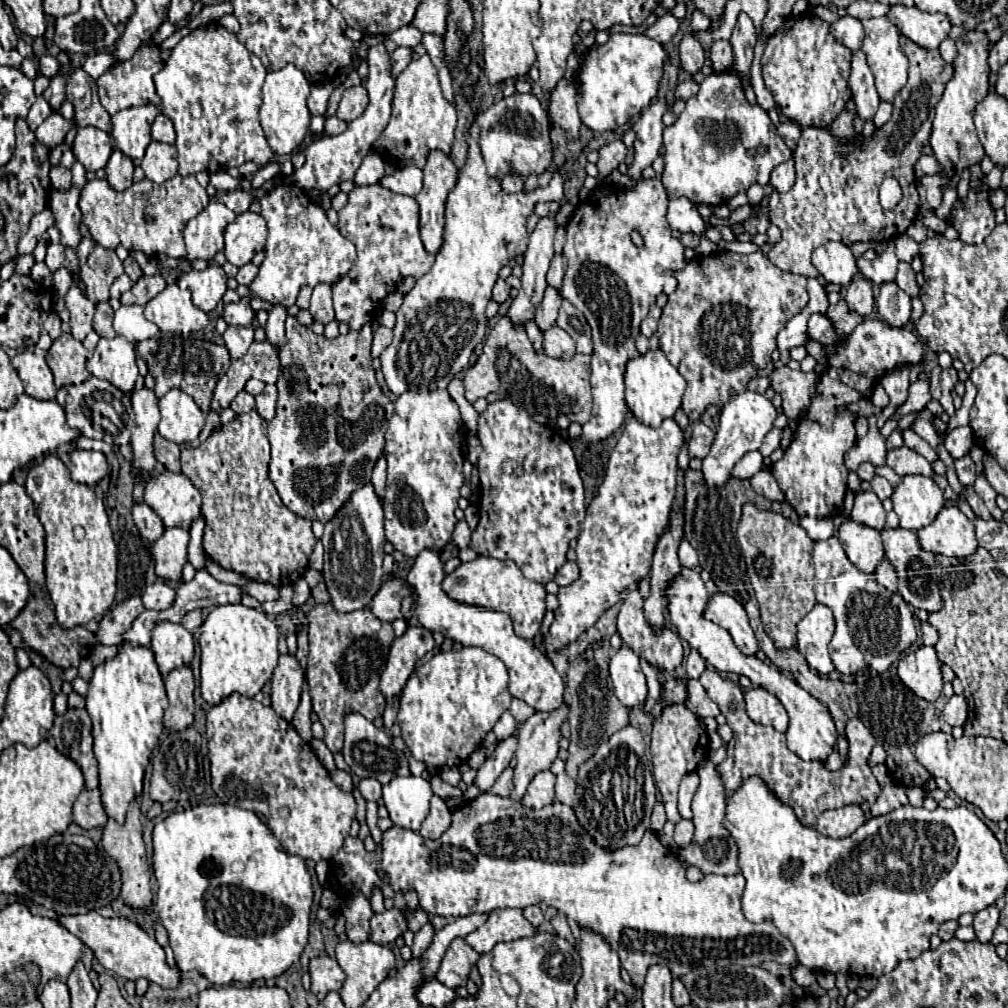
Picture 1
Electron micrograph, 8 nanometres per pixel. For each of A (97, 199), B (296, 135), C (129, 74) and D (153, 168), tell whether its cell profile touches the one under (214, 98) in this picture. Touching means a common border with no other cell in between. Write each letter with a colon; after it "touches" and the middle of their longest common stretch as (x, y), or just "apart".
A: touches (185, 175)
B: touches (259, 119)
C: touches (154, 84)
D: touches (177, 158)

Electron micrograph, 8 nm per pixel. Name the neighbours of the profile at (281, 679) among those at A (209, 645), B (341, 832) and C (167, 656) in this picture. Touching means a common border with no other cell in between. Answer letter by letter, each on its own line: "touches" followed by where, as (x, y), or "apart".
A: touches (274, 668)
B: touches (279, 715)
C: apart

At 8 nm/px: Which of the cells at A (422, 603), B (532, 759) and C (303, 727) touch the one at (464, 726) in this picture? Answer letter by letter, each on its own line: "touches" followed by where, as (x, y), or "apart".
A: touches (500, 659)
B: apart
C: apart

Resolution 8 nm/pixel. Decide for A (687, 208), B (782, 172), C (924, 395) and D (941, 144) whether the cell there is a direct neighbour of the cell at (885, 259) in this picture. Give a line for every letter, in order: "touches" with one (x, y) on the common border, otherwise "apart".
A: apart
B: apart
C: apart
D: apart

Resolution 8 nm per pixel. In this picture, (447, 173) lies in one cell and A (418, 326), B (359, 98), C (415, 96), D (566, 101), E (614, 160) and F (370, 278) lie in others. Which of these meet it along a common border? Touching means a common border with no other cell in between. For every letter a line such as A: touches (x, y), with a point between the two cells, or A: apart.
A: touches (444, 213)
B: apart
C: touches (433, 151)
D: apart
E: apart
F: touches (419, 231)

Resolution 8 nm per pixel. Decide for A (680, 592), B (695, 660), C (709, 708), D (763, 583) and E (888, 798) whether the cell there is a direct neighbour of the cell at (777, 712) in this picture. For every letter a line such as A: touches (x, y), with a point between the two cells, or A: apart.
A: touches (779, 702)
B: apart
C: apart
D: apart
E: apart

